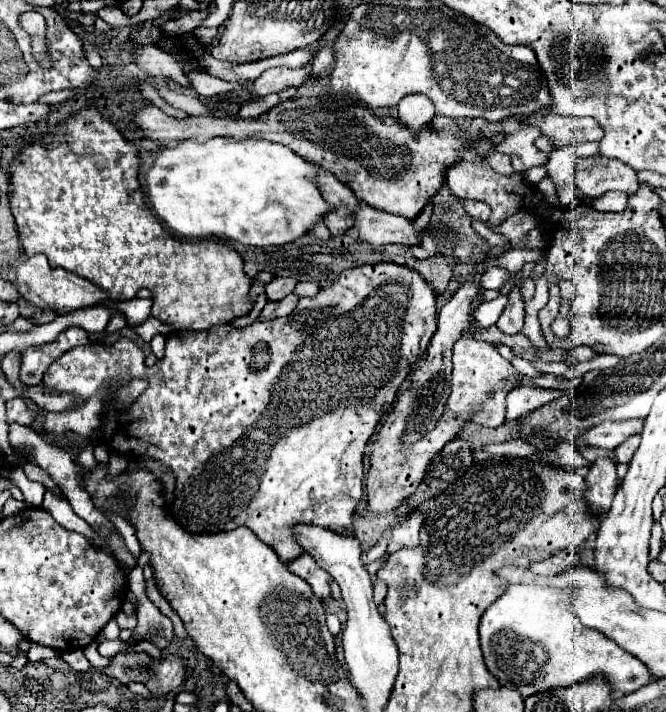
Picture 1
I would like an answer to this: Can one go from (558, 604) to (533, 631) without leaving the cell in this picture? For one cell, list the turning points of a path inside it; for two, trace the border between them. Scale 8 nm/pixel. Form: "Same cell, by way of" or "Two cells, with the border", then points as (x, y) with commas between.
Same cell, by way of (544, 615)

